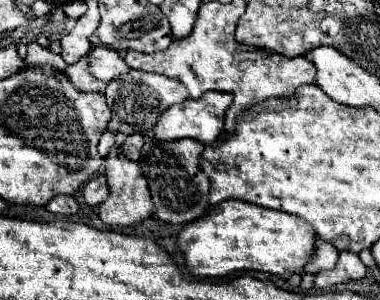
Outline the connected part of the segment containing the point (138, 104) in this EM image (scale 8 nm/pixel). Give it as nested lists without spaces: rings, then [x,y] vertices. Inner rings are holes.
[[[132,69],[116,79],[112,79],[104,91],[106,99],[108,99],[108,107],[112,111],[112,117],[108,121],[110,131],[122,133],[122,135],[132,135],[132,133],[148,133],[154,129],[156,121],[160,119],[160,115],[176,105],[188,99],[188,93],[184,91],[184,85],[180,85],[180,81],[176,79],[166,79],[164,75],[158,73],[150,73],[150,71],[140,71],[140,69]]]

